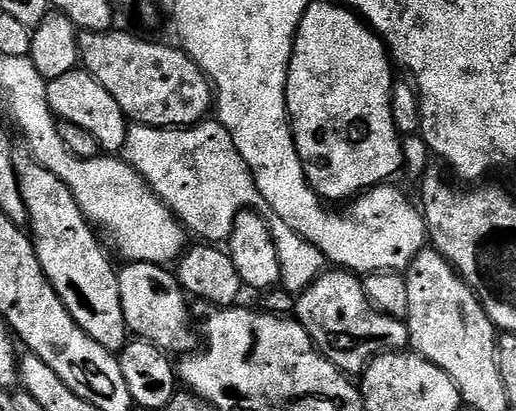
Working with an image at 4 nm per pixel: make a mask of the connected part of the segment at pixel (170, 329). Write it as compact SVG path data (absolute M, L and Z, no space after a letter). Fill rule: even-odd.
M128 263L124 268L119 268L118 274L122 313L133 336L148 339L155 347L169 353L190 353L197 348L198 335L192 332L192 323L188 320L189 300L179 279L167 266L158 263Z

